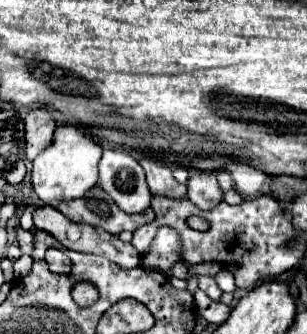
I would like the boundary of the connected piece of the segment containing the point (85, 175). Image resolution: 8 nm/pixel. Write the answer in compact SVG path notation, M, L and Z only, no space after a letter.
M62 125L54 131L52 145L36 157L32 167L32 187L38 199L50 207L62 201L82 199L98 183L98 161L102 147L98 139L84 135L76 125Z

